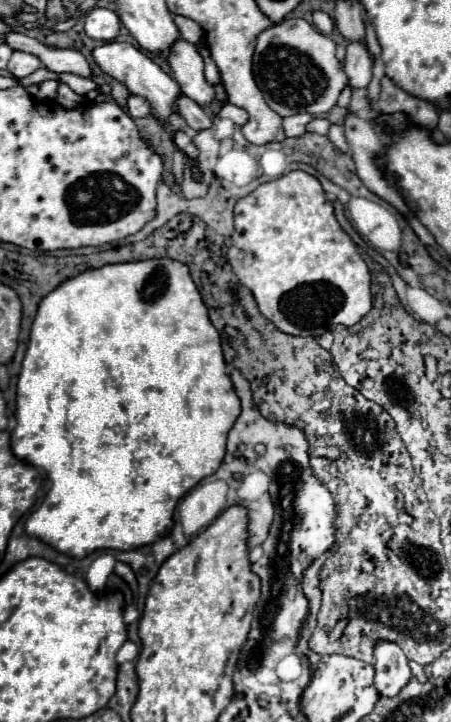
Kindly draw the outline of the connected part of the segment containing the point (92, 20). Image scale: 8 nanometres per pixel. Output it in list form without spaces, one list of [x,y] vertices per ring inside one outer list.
[[[95,7],[91,9],[85,17],[85,33],[91,39],[101,39],[101,41],[111,41],[119,35],[119,17],[115,11],[111,9],[101,9]]]

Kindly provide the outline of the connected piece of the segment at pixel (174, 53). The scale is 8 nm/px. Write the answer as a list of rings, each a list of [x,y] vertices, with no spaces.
[[[179,39],[171,47],[167,61],[171,65],[173,79],[179,83],[185,97],[191,97],[191,101],[201,107],[215,101],[215,87],[209,85],[203,75],[203,59],[195,45]]]

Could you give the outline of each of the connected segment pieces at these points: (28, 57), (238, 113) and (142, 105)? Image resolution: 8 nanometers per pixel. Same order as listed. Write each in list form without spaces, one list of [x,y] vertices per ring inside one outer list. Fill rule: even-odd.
[[[13,51],[11,59],[9,59],[9,67],[7,67],[7,71],[9,71],[13,77],[21,79],[21,77],[31,75],[31,73],[37,71],[39,67],[41,67],[41,61],[39,61],[35,55],[31,55],[31,53],[23,53],[23,51]]]
[[[227,103],[227,105],[221,109],[219,117],[227,117],[227,119],[231,119],[235,125],[239,125],[239,127],[247,123],[247,111],[245,111],[245,109],[239,109],[239,107],[231,105],[231,103]]]
[[[129,95],[127,97],[127,109],[129,109],[129,115],[135,119],[135,117],[145,117],[145,115],[151,115],[151,109],[149,109],[149,103],[139,97],[139,95]]]

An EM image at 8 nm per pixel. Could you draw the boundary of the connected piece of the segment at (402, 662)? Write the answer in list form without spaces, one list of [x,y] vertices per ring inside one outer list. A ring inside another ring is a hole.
[[[377,639],[373,645],[375,657],[375,687],[381,695],[393,697],[411,679],[409,659],[393,641]]]

